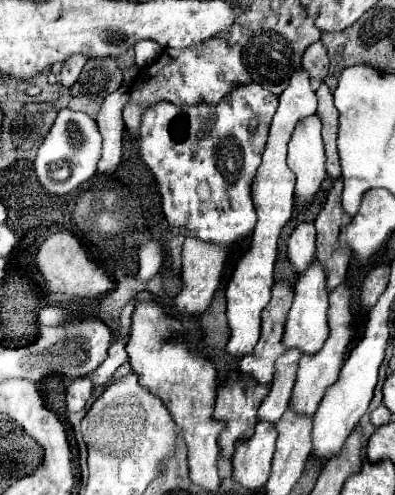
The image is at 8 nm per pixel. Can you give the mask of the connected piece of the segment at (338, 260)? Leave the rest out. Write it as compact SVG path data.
M336 180L332 186L328 200L324 208L320 210L316 218L316 230L318 230L318 262L326 270L326 284L328 292L338 288L346 280L346 270L350 262L350 252L346 248L342 250L338 246L338 234L344 224L350 224L350 218L344 214L340 200L342 198L342 180Z

